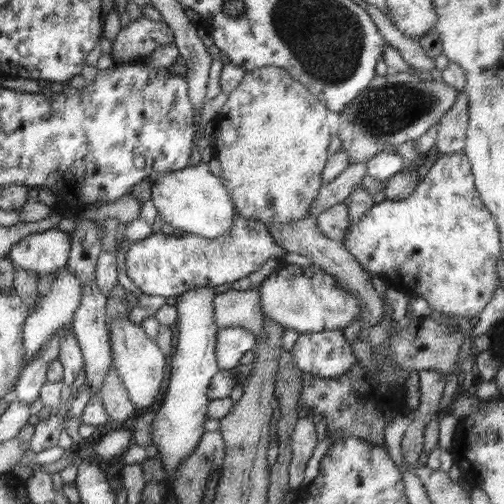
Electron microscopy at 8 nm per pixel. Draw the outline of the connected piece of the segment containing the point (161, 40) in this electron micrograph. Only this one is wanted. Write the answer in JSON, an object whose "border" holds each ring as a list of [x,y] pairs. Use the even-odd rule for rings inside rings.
{"border":[[[146,16],[138,17],[124,27],[112,44],[114,60],[130,61],[148,57],[156,47],[174,44],[174,33],[166,22],[154,22]]]}

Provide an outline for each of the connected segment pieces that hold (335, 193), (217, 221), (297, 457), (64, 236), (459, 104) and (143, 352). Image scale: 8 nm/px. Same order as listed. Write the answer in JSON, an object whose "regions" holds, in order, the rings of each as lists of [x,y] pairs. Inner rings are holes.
{"regions":[[[[352,163],[333,181],[323,183],[319,190],[319,196],[312,204],[308,216],[317,216],[327,208],[343,203],[344,199],[350,196],[350,193],[360,185],[360,180],[364,178],[366,173],[365,163]]],[[[200,162],[192,168],[182,168],[174,172],[158,172],[147,181],[152,184],[151,200],[158,214],[164,223],[173,226],[177,232],[184,231],[213,240],[226,237],[234,227],[238,210],[234,207],[227,186],[210,171],[208,163]]],[[[301,412],[290,438],[292,438],[292,445],[290,446],[292,458],[289,464],[288,478],[289,487],[295,490],[296,486],[300,486],[304,480],[306,462],[310,460],[312,450],[316,446],[314,422],[310,418],[304,418],[304,414]]],[[[56,227],[20,240],[10,251],[15,269],[32,270],[37,277],[55,273],[67,266],[71,250],[70,233]]],[[[460,91],[454,106],[443,116],[438,126],[436,148],[440,154],[462,152],[468,143],[468,96]]],[[[128,317],[110,324],[109,341],[114,367],[124,389],[128,391],[130,402],[136,409],[146,410],[158,400],[158,396],[162,396],[168,356],[162,352],[156,341],[144,332],[141,324],[131,322]]]]}

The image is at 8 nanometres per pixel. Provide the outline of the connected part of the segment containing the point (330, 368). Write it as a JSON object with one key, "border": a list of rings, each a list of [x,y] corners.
{"border":[[[341,330],[299,333],[291,353],[297,367],[314,378],[347,375],[358,362]]]}

